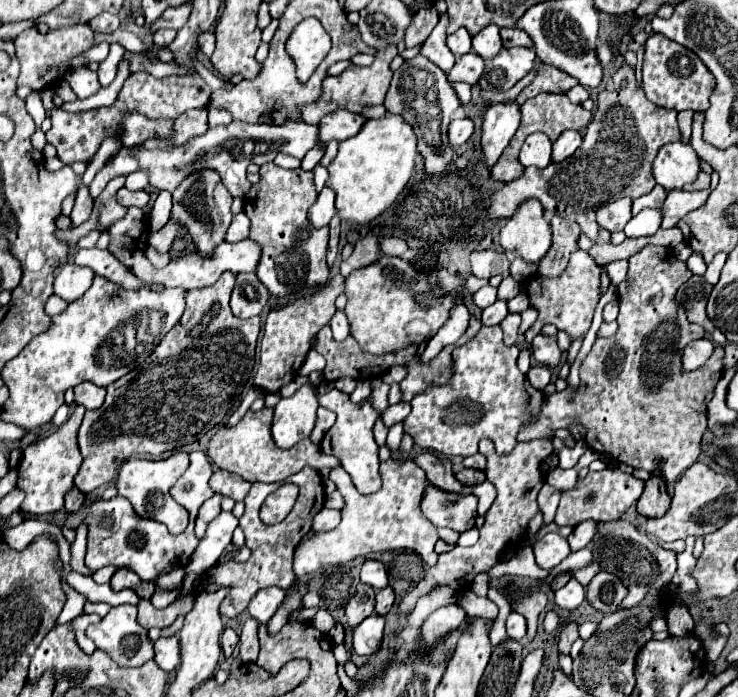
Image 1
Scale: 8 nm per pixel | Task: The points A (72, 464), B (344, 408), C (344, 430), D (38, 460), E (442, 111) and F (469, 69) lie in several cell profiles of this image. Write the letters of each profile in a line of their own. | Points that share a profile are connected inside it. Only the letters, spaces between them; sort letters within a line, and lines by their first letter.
A D
B C
E
F

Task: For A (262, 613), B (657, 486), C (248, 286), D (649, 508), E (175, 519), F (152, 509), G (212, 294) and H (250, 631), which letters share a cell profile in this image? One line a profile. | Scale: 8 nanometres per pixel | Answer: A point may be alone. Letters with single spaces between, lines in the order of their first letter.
A
B D
C
E F
G
H

